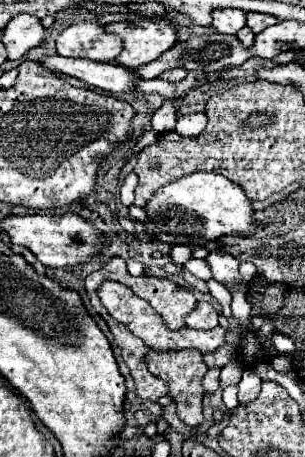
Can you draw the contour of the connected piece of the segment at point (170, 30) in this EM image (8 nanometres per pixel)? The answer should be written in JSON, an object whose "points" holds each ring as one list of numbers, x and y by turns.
{"points":[[161,18,115,22,105,26,105,32,119,36,123,42,123,50,115,62,133,70,157,60,157,56,177,42,175,22]]}

